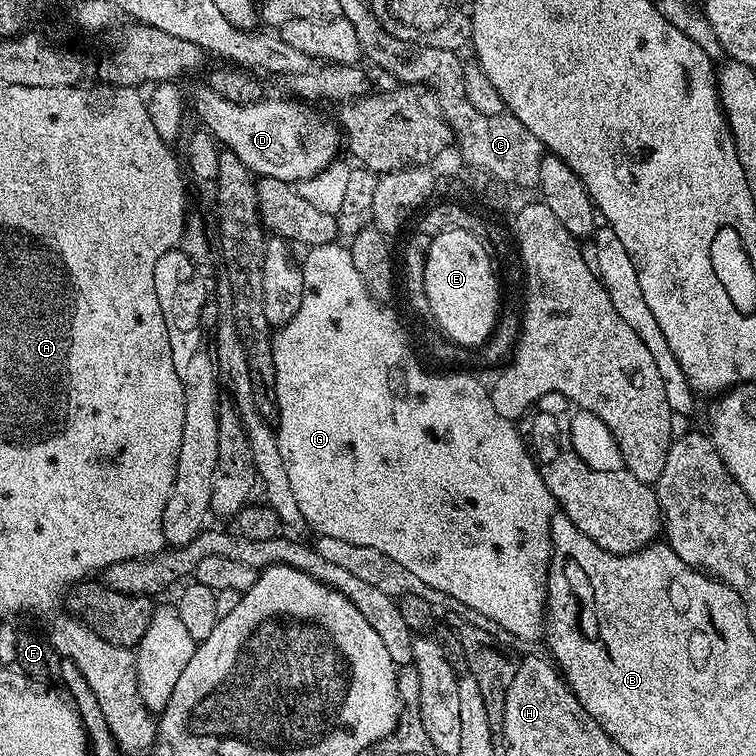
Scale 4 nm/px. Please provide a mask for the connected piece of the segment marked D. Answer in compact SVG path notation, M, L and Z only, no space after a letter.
M200 82L192 96L190 92L190 108L204 123L201 125L227 151L238 154L238 158L242 158L257 177L280 179L295 186L300 180L312 178L338 160L340 148L342 152L342 132L335 119L327 120L307 103L289 99L263 98L253 104L230 102L216 94L206 82Z

